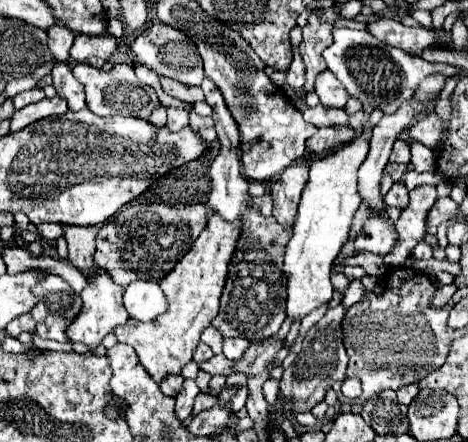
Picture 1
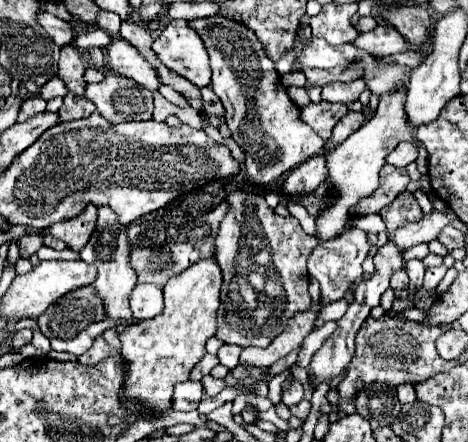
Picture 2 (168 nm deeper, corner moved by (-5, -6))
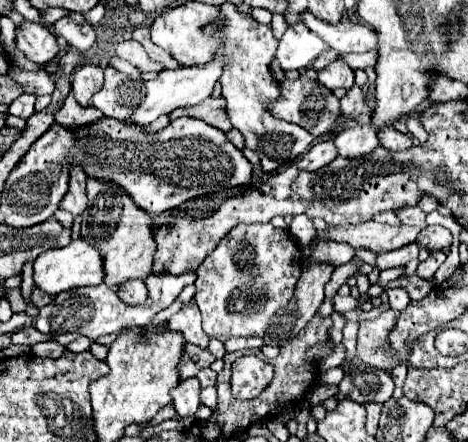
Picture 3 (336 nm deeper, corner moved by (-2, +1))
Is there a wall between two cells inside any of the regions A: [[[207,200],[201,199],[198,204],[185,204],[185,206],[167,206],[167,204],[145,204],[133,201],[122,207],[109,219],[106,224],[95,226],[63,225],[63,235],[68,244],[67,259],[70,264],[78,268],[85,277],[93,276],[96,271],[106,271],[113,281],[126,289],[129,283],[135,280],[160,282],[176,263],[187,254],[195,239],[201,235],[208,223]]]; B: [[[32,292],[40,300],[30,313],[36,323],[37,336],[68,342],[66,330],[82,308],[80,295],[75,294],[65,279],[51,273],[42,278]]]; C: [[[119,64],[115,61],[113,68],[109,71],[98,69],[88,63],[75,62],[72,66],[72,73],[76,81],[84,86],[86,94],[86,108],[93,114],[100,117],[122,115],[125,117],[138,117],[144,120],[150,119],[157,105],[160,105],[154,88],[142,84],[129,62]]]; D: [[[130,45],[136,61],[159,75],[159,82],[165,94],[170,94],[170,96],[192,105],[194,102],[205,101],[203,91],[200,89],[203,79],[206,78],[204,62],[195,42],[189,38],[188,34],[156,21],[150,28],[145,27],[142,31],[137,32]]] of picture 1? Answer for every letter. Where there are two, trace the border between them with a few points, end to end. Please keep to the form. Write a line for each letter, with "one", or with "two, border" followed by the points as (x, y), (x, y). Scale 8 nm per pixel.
A: two, border (100, 225), (95, 236), (95, 248), (92, 256), (94, 263), (99, 269)
B: one
C: one
D: two, border (159, 75), (170, 77), (187, 85), (199, 87)

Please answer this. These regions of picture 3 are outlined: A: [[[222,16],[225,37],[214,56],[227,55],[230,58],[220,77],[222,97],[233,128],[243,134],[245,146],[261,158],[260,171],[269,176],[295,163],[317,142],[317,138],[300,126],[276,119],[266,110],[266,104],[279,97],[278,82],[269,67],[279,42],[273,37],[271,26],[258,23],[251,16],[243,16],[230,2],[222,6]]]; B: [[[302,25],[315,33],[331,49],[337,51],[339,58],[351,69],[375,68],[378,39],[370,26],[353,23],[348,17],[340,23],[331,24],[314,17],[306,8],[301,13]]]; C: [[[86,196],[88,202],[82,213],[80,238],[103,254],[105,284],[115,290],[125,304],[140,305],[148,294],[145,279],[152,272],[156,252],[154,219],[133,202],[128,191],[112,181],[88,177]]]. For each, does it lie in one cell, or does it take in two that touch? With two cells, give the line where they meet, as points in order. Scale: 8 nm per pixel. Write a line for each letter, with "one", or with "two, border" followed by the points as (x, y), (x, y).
A: one
B: two, border (375, 50), (347, 52), (339, 55)
C: two, border (144, 279), (133, 278), (126, 280), (116, 290)

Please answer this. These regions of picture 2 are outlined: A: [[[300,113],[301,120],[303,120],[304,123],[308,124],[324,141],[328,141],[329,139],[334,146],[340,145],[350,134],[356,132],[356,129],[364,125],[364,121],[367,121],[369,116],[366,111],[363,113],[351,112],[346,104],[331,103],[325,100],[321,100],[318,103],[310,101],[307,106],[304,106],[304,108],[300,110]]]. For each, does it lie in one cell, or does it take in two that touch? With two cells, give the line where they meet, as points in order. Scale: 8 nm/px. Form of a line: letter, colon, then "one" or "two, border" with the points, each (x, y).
A: two, border (349, 111), (331, 130), (329, 139)

